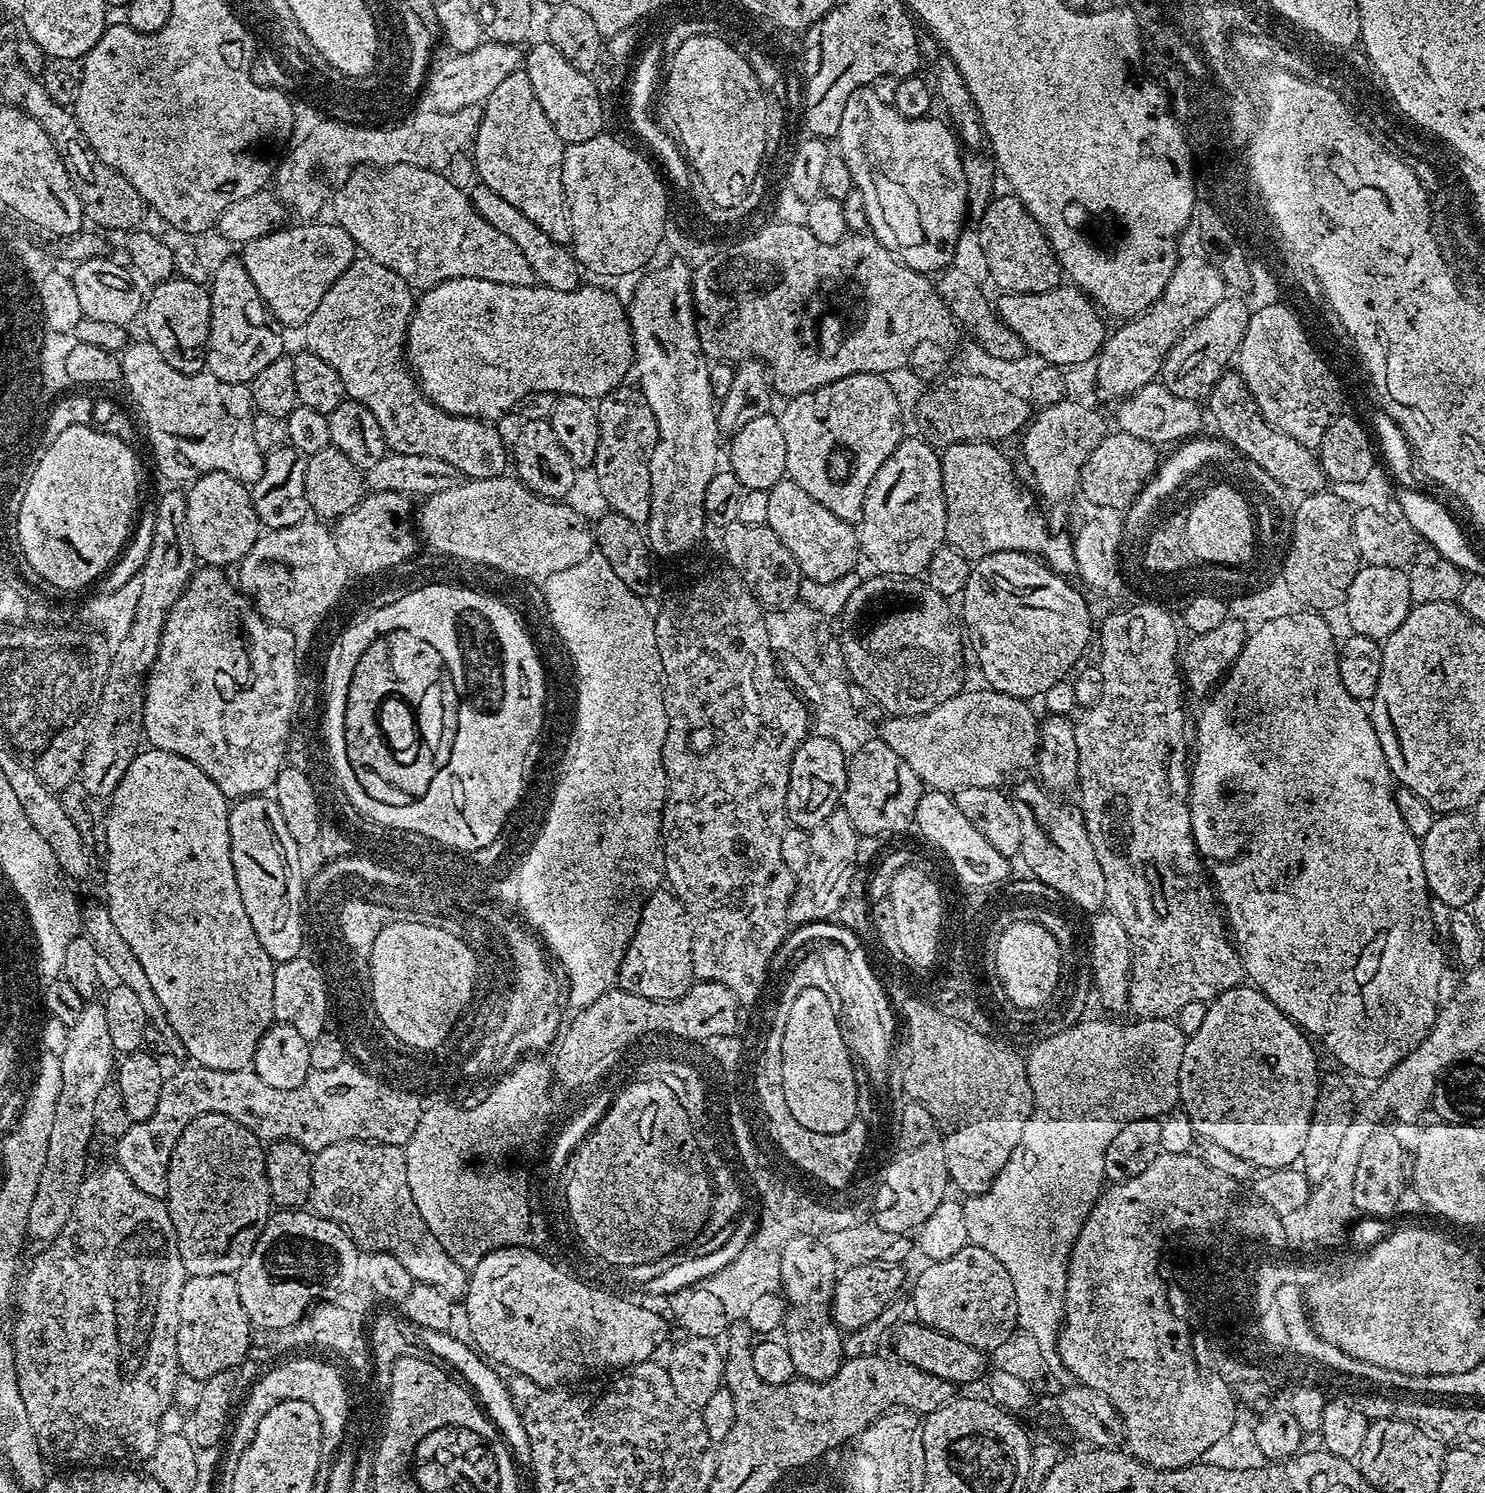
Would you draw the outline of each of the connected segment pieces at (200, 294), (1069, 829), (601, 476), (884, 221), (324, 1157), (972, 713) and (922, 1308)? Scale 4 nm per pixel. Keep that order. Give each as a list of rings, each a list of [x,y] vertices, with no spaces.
[[[173,278],[155,285],[142,304],[143,335],[162,354],[174,370],[191,374],[205,367],[204,349],[208,347],[210,330],[209,289],[198,282]]]
[[[1035,779],[1011,789],[1010,799],[1022,825],[1022,846],[1019,859],[1029,868],[1036,880],[1052,887],[1065,901],[1077,904],[1087,914],[1095,914],[1105,907],[1106,878],[1102,878],[1102,866],[1094,858],[1094,846],[1090,846],[1084,816],[1079,807],[1059,804],[1059,799],[1045,792]]]
[[[621,386],[612,392],[599,397],[596,404],[598,414],[598,454],[594,465],[596,484],[600,487],[600,496],[608,503],[613,512],[622,514],[622,518],[630,518],[630,522],[644,526],[650,518],[652,495],[650,494],[650,458],[654,458],[654,446],[658,438],[658,422],[654,418],[654,410],[650,410],[650,402],[646,402],[646,394],[639,387]]]
[[[872,87],[858,89],[842,114],[839,155],[843,156],[846,166],[850,166],[853,189],[862,194],[871,236],[882,242],[898,262],[910,266],[910,270],[940,274],[953,263],[960,227],[966,223],[965,157],[944,156],[944,164],[908,164],[912,156],[884,156],[884,144],[888,144],[904,124],[892,124],[896,116],[884,116],[881,102]]]
[[[347,1140],[326,1146],[312,1157],[308,1204],[322,1218],[341,1224],[356,1247],[365,1253],[389,1252],[398,1258],[415,1283],[438,1286],[453,1302],[468,1291],[469,1273],[442,1250],[442,1242],[430,1234],[430,1226],[418,1214],[414,1194],[410,1194],[406,1154],[401,1145]]]
[[[987,686],[979,687],[973,692],[961,690],[954,698],[950,698],[950,702],[942,702],[942,706],[934,706],[934,710],[921,716],[892,716],[878,730],[878,736],[914,770],[917,778],[929,789],[954,794],[966,786],[1000,788],[1007,776],[1035,765],[1040,742],[1038,716],[1024,705],[1027,703],[1019,696],[994,692]]]
[[[968,1243],[958,1254],[931,1262],[926,1267],[921,1270],[910,1295],[911,1311],[915,1319],[927,1328],[937,1328],[954,1338],[962,1338],[962,1342],[970,1342],[970,1346],[975,1348],[1003,1349],[1004,1343],[1017,1331],[1018,1314],[1018,1306],[1014,1302],[1014,1285],[1010,1282],[1010,1274],[1006,1274],[1006,1266],[1002,1266],[1002,1262],[998,1262],[990,1250],[982,1250],[982,1246]]]

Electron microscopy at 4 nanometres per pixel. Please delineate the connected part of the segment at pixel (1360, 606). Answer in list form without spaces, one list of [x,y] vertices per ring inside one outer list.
[[[1367,565],[1357,571],[1354,582],[1350,582],[1348,597],[1343,602],[1343,611],[1348,611],[1348,624],[1357,636],[1365,636],[1371,640],[1384,641],[1406,618],[1413,608],[1410,598],[1410,582],[1404,568],[1390,566]]]

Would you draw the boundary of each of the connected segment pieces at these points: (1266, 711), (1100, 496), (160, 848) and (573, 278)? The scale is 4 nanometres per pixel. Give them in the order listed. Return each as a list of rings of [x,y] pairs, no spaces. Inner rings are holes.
[[[1313,610],[1310,614],[1286,614],[1285,617],[1275,618],[1265,624],[1257,624],[1247,633],[1247,640],[1242,646],[1241,653],[1232,667],[1228,669],[1226,675],[1219,681],[1218,687],[1203,701],[1205,703],[1200,708],[1200,717],[1196,720],[1196,744],[1194,740],[1194,751],[1190,756],[1190,775],[1188,777],[1188,805],[1190,806],[1190,826],[1192,827],[1192,837],[1196,843],[1196,851],[1200,853],[1205,869],[1214,885],[1214,891],[1222,905],[1223,915],[1226,917],[1227,927],[1230,929],[1231,939],[1236,946],[1236,953],[1240,955],[1240,961],[1244,967],[1245,977],[1255,987],[1264,993],[1266,999],[1274,1002],[1278,1010],[1282,1010],[1289,1018],[1300,1025],[1309,1037],[1318,1039],[1324,1043],[1324,1048],[1341,1064],[1344,1068],[1349,1068],[1356,1076],[1373,1076],[1379,1078],[1385,1076],[1410,1050],[1414,1050],[1426,1038],[1426,1034],[1432,1029],[1432,1024],[1436,1020],[1438,1003],[1436,995],[1440,992],[1440,979],[1444,976],[1444,952],[1440,949],[1441,941],[1432,925],[1431,910],[1429,908],[1430,893],[1426,874],[1422,870],[1422,854],[1420,853],[1420,840],[1406,827],[1406,822],[1402,822],[1402,814],[1398,814],[1398,802],[1394,802],[1394,781],[1392,772],[1386,762],[1386,754],[1382,754],[1382,746],[1378,742],[1378,734],[1372,725],[1372,718],[1369,709],[1361,701],[1355,700],[1342,686],[1342,678],[1338,670],[1338,644],[1332,641],[1332,628],[1323,620],[1319,611]]]
[[[1121,430],[1109,431],[1094,450],[1090,450],[1090,458],[1080,471],[1079,495],[1089,500],[1091,507],[1108,507],[1127,510],[1136,500],[1136,495],[1144,489],[1162,459],[1157,445],[1142,441],[1132,434]]]
[[[151,746],[137,752],[130,762],[126,774],[122,774],[122,782],[113,790],[106,804],[106,815],[102,820],[102,844],[108,851],[108,873],[104,880],[108,883],[106,903],[110,910],[110,918],[114,918],[114,926],[118,926],[118,934],[126,938],[130,950],[142,962],[142,970],[146,970],[146,978],[150,978],[150,986],[154,986],[154,994],[158,994],[158,1002],[162,1002],[174,1034],[180,1039],[181,1049],[193,1056],[195,1063],[202,1068],[214,1070],[238,1070],[251,1065],[258,1042],[267,1028],[272,1027],[272,1003],[274,1002],[274,961],[262,950],[262,942],[258,942],[258,934],[254,934],[254,926],[250,926],[250,918],[246,915],[246,906],[242,906],[242,894],[238,890],[238,882],[234,878],[234,862],[230,854],[230,830],[228,829],[229,801],[186,758],[178,754],[170,754],[166,750],[158,750]]]
[[[477,183],[475,187],[476,189],[471,189],[470,195],[478,214],[482,214],[482,218],[486,218],[490,226],[497,228],[501,234],[507,234],[517,244],[518,250],[522,250],[522,255],[526,257],[526,262],[530,262],[537,281],[543,287],[567,292],[581,287],[582,269],[569,245],[554,242],[554,238],[550,238],[550,234],[545,234],[543,230],[538,230],[538,226],[534,226],[534,222],[530,222],[530,218],[526,218],[526,214],[522,214],[518,206],[510,206],[510,202],[506,202],[502,194],[494,194],[490,186]]]

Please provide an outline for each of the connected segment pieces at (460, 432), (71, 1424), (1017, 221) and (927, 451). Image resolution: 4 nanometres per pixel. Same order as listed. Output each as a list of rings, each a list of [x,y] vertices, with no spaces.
[[[357,258],[353,260],[351,266],[338,277],[334,282],[334,286],[330,286],[330,290],[326,290],[326,298],[322,298],[322,302],[318,302],[318,310],[314,310],[314,314],[310,314],[310,318],[302,325],[304,340],[308,343],[305,344],[307,351],[318,354],[318,358],[322,358],[325,362],[330,362],[330,366],[334,366],[334,370],[338,370],[338,378],[342,378],[345,397],[354,402],[362,402],[362,406],[366,406],[366,410],[370,410],[370,414],[374,414],[374,419],[378,421],[378,426],[382,426],[382,438],[386,442],[388,452],[397,452],[398,454],[422,454],[430,458],[445,460],[446,462],[450,462],[450,466],[454,466],[459,470],[461,477],[469,480],[490,479],[495,476],[505,475],[507,468],[504,467],[509,467],[510,452],[506,447],[506,441],[501,436],[501,429],[497,427],[495,423],[486,420],[466,418],[465,416],[452,416],[446,410],[442,410],[438,407],[437,404],[432,403],[432,401],[420,391],[420,385],[416,383],[416,378],[412,375],[406,359],[408,323],[412,321],[413,311],[414,289],[412,289],[397,272],[373,260]]]
[[[109,1162],[105,1168],[89,1171],[78,1190],[78,1198],[72,1207],[70,1218],[66,1218],[66,1226],[62,1226],[51,1242],[32,1260],[28,1273],[19,1277],[14,1288],[14,1304],[16,1300],[16,1321],[12,1324],[10,1343],[16,1377],[18,1378],[18,1394],[22,1394],[22,1406],[26,1408],[26,1418],[30,1422],[30,1430],[34,1430],[34,1438],[38,1438],[38,1450],[42,1450],[45,1461],[52,1464],[69,1464],[72,1470],[84,1470],[89,1466],[100,1466],[105,1462],[120,1462],[127,1456],[146,1458],[158,1446],[162,1429],[162,1421],[169,1415],[173,1407],[175,1382],[181,1374],[178,1362],[178,1302],[182,1302],[182,1286],[186,1273],[182,1266],[182,1254],[178,1254],[176,1231],[168,1213],[168,1205],[164,1200],[150,1198],[150,1194],[138,1190],[134,1182],[122,1170],[120,1165]]]
[[[1014,194],[997,195],[978,222],[978,242],[991,280],[1003,293],[1046,293],[1061,285],[1063,271],[1041,226]]]
[[[912,434],[900,441],[899,446],[878,466],[878,474],[866,489],[866,502],[862,502],[862,518],[858,525],[860,550],[865,561],[873,564],[877,573],[885,576],[916,578],[927,573],[934,550],[945,543],[946,502],[942,490],[940,452],[927,444],[919,435]]]

